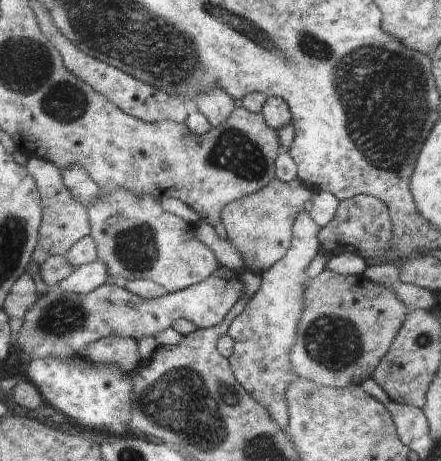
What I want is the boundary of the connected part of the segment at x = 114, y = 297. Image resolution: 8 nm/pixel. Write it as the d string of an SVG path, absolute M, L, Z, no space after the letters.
M224 265L214 270L206 280L175 293L152 300L136 296L129 289L103 284L88 294L62 292L51 289L40 296L24 316L22 327L15 336L16 347L33 359L58 357L77 358L82 350L97 340L110 336L133 338L156 338L156 334L173 326L178 319L192 322L197 329L218 326L232 312L242 297L241 277Z

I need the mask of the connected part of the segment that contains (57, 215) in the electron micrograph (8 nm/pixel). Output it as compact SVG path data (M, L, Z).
M29 157L25 168L38 184L38 192L41 192L42 198L42 212L45 213L41 235L38 236L37 250L34 251L34 262L41 266L49 256L65 255L78 240L90 235L92 227L89 224L88 208L70 196L57 165L43 158Z

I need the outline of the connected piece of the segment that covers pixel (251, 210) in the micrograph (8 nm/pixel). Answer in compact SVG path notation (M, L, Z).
M298 177L290 182L273 180L260 192L244 196L224 208L221 221L226 228L227 239L240 250L248 271L261 275L285 258L292 246L294 223L313 193L314 190L306 188Z

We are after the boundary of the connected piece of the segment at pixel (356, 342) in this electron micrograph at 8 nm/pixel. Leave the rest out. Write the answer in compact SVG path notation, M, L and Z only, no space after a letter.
M324 270L305 290L306 312L298 322L293 371L320 386L348 388L370 379L388 350L410 307L398 300L394 287L369 283L359 275L340 276Z

